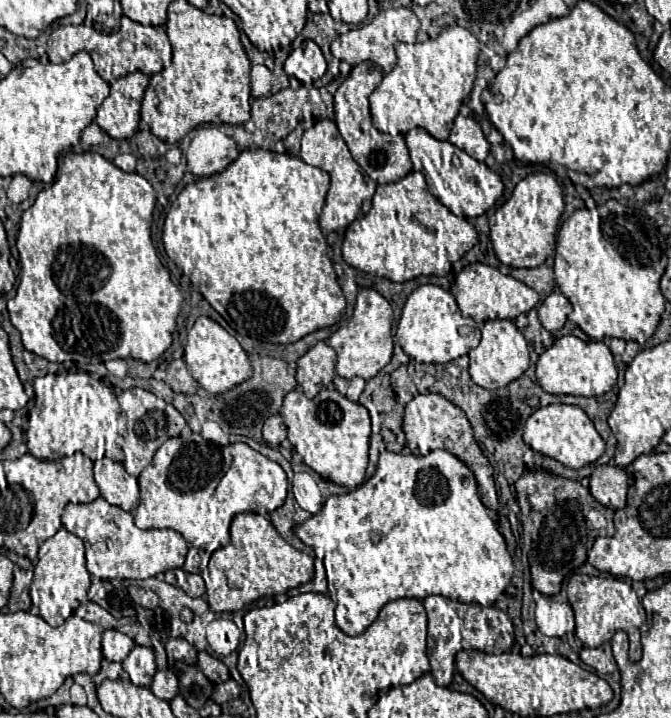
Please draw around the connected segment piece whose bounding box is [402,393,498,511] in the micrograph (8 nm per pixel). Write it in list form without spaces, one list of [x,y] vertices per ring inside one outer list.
[[[436,393],[416,395],[405,407],[402,429],[406,436],[406,447],[412,453],[428,455],[434,449],[444,449],[444,451],[450,451],[452,455],[456,455],[460,461],[464,461],[472,469],[472,473],[478,481],[478,493],[480,493],[482,503],[490,511],[498,511],[498,495],[496,495],[496,487],[494,487],[494,479],[492,479],[494,469],[488,463],[488,459],[484,457],[484,453],[480,451],[476,439],[472,437],[472,429],[466,419],[466,413],[458,405],[450,403],[448,399],[444,399],[442,395],[436,395]]]

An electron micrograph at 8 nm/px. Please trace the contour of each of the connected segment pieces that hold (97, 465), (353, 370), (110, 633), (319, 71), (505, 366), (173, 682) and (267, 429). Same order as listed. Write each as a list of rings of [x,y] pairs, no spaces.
[[[110,459],[94,461],[94,479],[100,487],[100,495],[110,503],[124,511],[132,511],[138,507],[138,481],[128,475],[122,463]]]
[[[362,289],[356,299],[354,313],[350,321],[334,331],[328,339],[328,345],[336,351],[338,363],[336,363],[336,373],[344,379],[352,377],[362,377],[362,379],[372,379],[378,375],[382,367],[386,367],[392,359],[392,307],[390,303],[376,293],[374,289]]]
[[[108,629],[102,635],[102,655],[106,661],[116,661],[116,663],[122,661],[132,651],[132,647],[134,641],[116,629]]]
[[[304,41],[288,55],[288,59],[284,61],[284,71],[288,73],[288,77],[296,77],[306,85],[324,75],[326,59],[314,41]]]
[[[494,319],[482,325],[482,341],[476,349],[470,351],[470,377],[476,385],[484,389],[498,389],[518,379],[530,365],[528,345],[524,335],[516,329],[510,319]]]
[[[158,671],[154,675],[154,681],[152,681],[152,693],[158,697],[158,699],[164,699],[164,701],[170,701],[172,697],[176,697],[178,693],[178,679],[172,671]]]
[[[272,415],[270,419],[266,419],[266,423],[262,427],[262,433],[264,433],[264,441],[270,447],[278,447],[286,439],[286,425],[284,425],[282,417],[280,415]]]

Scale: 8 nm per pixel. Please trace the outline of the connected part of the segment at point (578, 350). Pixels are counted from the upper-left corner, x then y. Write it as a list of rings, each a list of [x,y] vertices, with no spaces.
[[[566,335],[554,341],[550,349],[546,349],[536,363],[536,379],[538,385],[546,393],[556,395],[582,395],[582,397],[600,397],[608,393],[616,385],[616,365],[612,353],[602,341],[582,341],[574,335]]]

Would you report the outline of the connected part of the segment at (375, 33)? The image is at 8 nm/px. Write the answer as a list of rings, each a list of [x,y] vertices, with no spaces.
[[[408,7],[386,9],[386,11],[380,11],[370,23],[362,25],[360,29],[352,29],[352,31],[348,31],[344,35],[338,35],[330,49],[332,49],[332,55],[336,59],[346,61],[350,65],[358,65],[362,61],[374,61],[384,69],[384,73],[390,73],[394,69],[394,65],[396,65],[394,43],[398,43],[398,41],[414,43],[418,29],[420,29],[420,21]]]

